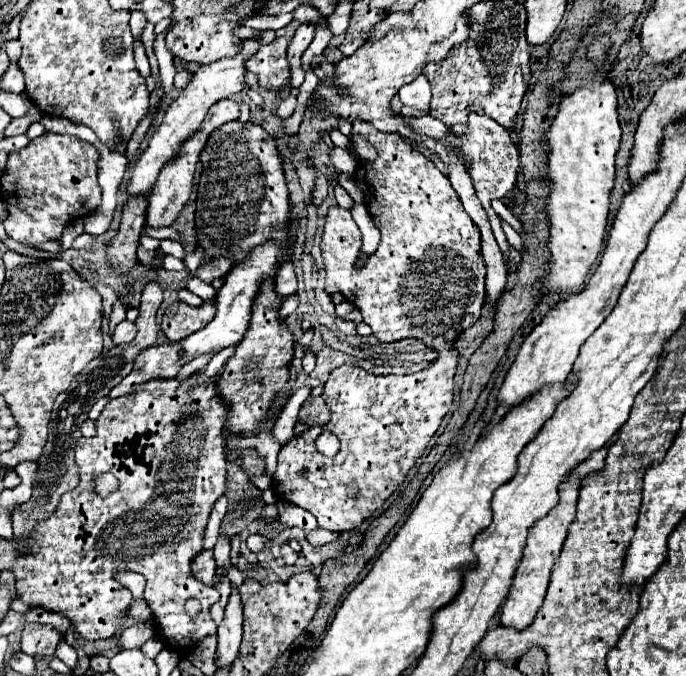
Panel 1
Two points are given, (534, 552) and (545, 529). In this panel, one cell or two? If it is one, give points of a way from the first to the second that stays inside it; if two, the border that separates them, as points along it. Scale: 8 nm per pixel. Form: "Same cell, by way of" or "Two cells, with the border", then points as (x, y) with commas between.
Same cell, by way of (544, 543)

